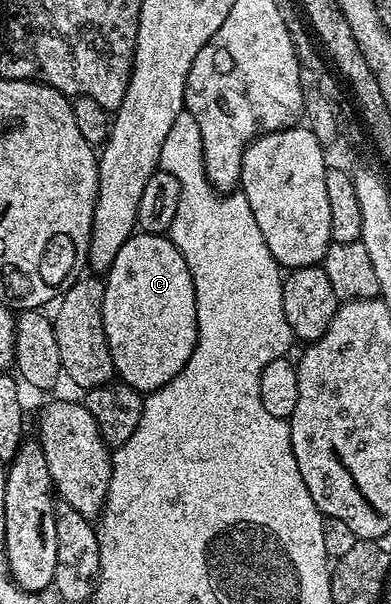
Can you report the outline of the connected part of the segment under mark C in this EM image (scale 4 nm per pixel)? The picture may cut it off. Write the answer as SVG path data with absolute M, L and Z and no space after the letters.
M135 233L120 245L120 253L116 253L116 261L112 261L110 270L105 272L104 282L102 316L115 376L143 393L168 385L168 381L188 365L188 357L192 357L198 340L196 289L192 273L188 273L188 261L184 261L180 249L166 235Z

